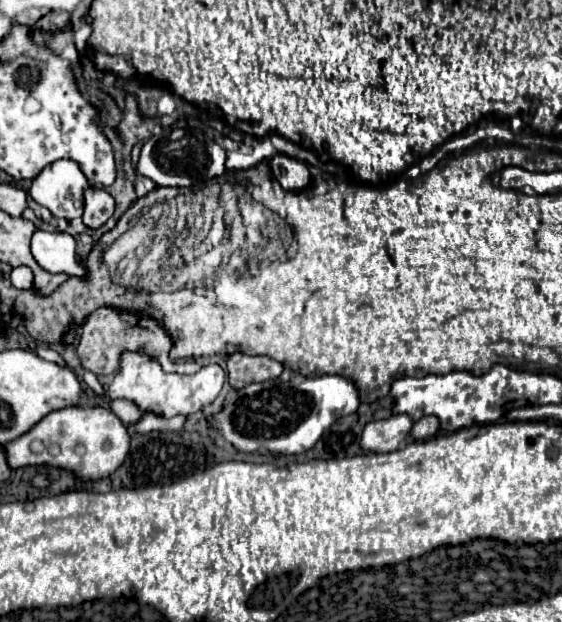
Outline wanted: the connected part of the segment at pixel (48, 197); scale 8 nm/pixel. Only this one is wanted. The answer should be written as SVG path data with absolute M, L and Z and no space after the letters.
M59 160L33 180L29 194L37 204L49 208L55 218L73 220L83 214L83 192L87 188L87 178L79 166L71 160Z

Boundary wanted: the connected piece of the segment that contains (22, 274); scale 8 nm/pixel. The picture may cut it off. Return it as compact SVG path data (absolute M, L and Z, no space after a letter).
M15 266L15 268L11 268L7 280L15 288L21 288L21 290L31 290L33 288L33 274L31 274L29 266Z

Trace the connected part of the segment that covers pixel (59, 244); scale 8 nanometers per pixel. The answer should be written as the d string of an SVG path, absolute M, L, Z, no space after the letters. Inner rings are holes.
M35 230L31 236L31 254L47 272L83 276L85 268L75 254L75 238L65 232Z

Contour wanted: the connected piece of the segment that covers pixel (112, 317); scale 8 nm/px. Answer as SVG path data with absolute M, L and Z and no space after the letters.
M97 308L89 320L85 322L83 332L79 334L79 346L77 346L77 354L81 358L83 368L95 372L97 376L107 376L113 374L119 368L121 362L121 354L125 350L131 352L141 352L149 358L155 358L161 368L165 372L177 372L177 374L195 374L201 366L191 360L173 360L169 357L171 350L171 338L167 336L167 332L149 316L135 316L131 312L121 312L115 308Z

